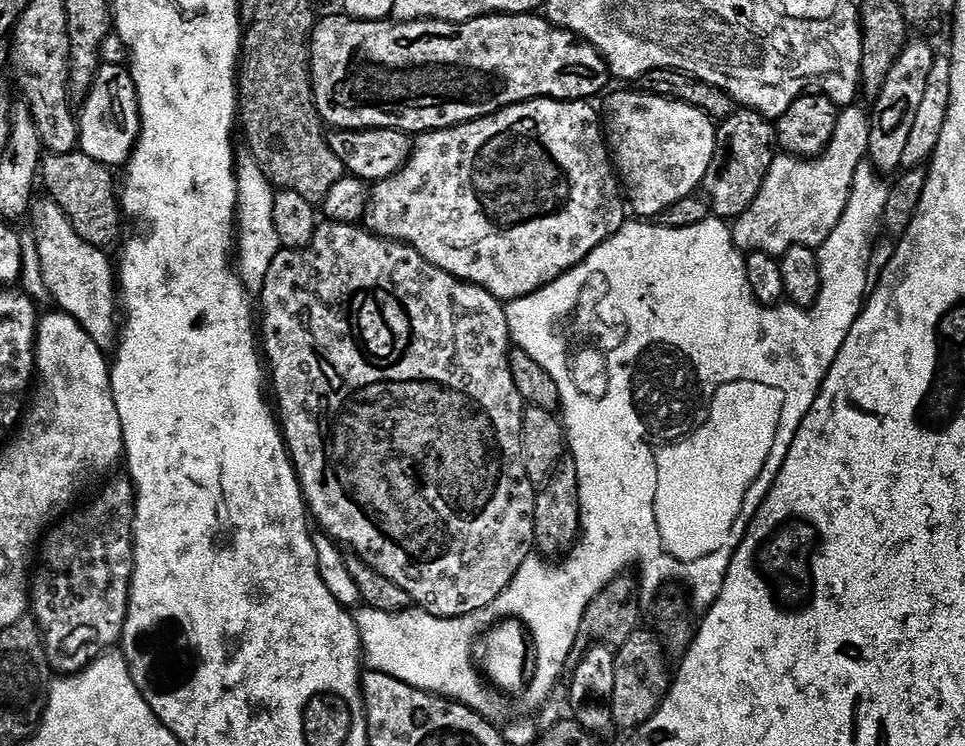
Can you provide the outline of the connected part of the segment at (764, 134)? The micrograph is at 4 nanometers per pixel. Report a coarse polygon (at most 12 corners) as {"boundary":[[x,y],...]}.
{"boundary":[[719,121],[702,192],[725,222],[758,198],[778,154],[773,121]]}

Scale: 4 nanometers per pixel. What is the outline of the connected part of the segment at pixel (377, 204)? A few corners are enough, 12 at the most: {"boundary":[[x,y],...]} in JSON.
{"boundary":[[589,101],[336,130],[369,232],[511,302],[626,223]]}

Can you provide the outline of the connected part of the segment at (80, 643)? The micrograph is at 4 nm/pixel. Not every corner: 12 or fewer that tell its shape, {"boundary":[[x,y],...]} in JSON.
{"boundary":[[131,479],[47,533],[30,608],[53,673],[124,635]]}

